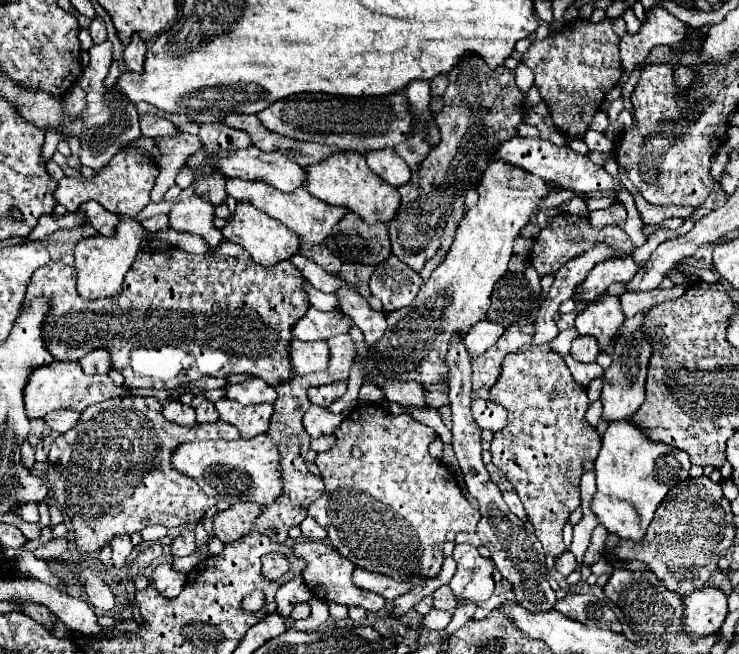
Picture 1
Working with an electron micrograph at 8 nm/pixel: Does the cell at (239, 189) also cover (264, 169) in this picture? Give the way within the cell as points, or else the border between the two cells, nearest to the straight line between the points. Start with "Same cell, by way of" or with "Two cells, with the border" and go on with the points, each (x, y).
Two cells, with the border (229, 179), (261, 181), (262, 183), (268, 184), (270, 187), (275, 188), (275, 190), (284, 193), (296, 192), (297, 188), (304, 187)

